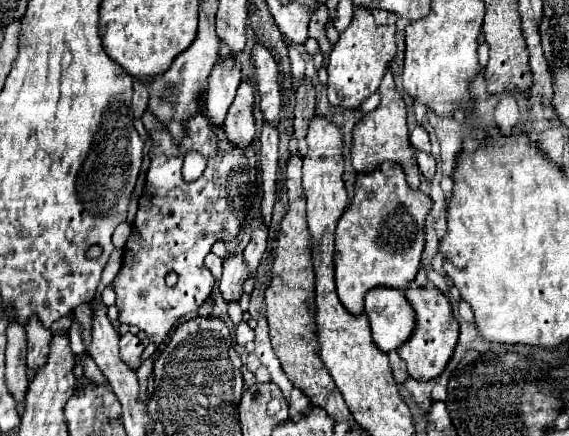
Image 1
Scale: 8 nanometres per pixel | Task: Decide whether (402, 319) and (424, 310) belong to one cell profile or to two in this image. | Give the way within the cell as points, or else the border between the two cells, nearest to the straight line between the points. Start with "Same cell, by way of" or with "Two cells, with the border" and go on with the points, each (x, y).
Two cells, with the border (398, 350), (404, 343), (404, 340), (411, 336), (412, 328), (415, 326), (412, 307), (405, 297), (404, 290)

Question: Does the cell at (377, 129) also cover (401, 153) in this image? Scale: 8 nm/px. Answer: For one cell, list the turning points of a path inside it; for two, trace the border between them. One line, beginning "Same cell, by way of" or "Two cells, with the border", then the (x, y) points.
Same cell, by way of (392, 141)

